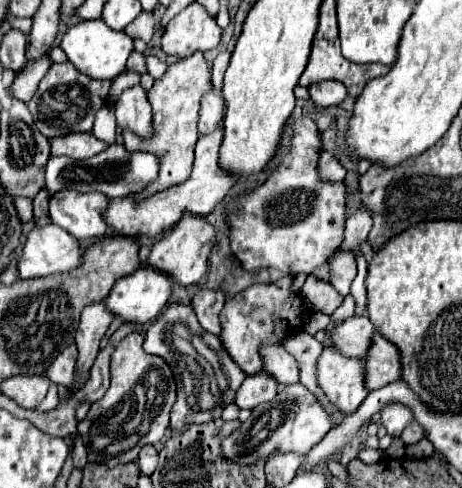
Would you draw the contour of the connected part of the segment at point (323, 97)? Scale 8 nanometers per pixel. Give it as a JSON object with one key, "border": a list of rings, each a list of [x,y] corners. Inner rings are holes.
{"border":[[[327,80],[327,82],[317,82],[315,86],[309,86],[311,100],[319,106],[335,106],[341,104],[341,100],[347,96],[347,90],[341,82]]]}

